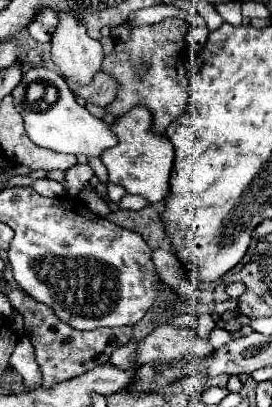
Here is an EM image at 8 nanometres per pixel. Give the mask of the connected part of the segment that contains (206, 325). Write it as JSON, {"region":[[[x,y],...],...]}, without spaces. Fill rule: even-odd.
{"region":[[[199,315],[199,327],[197,327],[199,337],[209,337],[215,327],[217,327],[217,321],[213,319],[213,315]]]}

